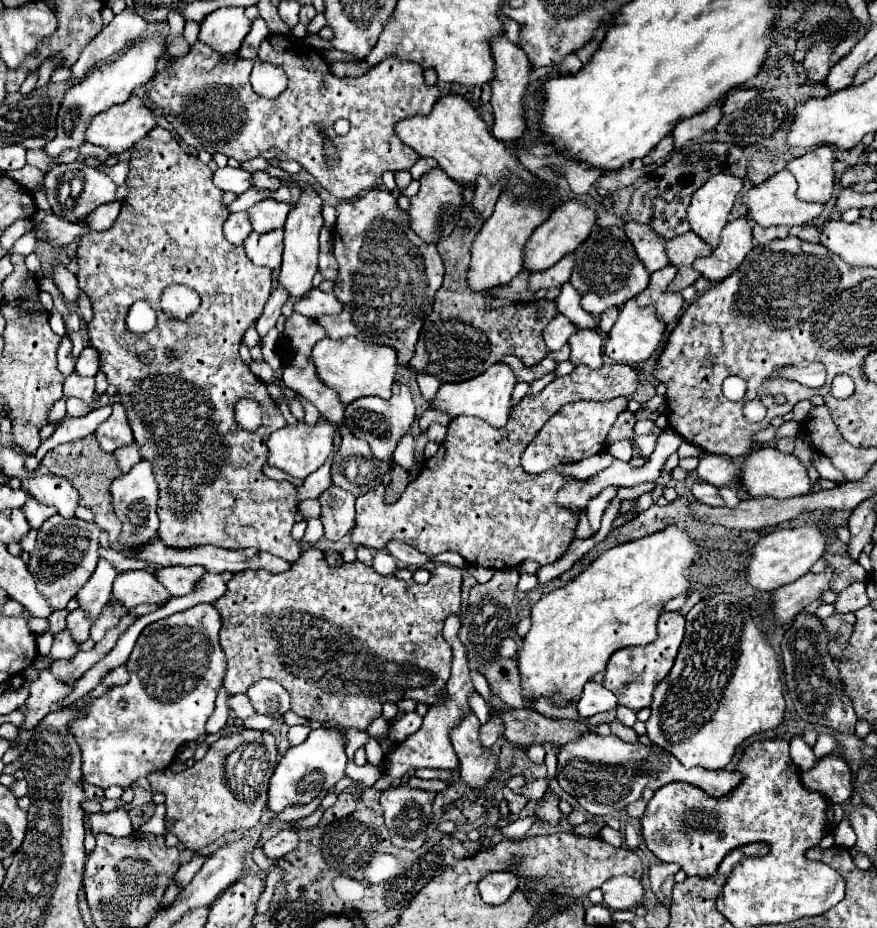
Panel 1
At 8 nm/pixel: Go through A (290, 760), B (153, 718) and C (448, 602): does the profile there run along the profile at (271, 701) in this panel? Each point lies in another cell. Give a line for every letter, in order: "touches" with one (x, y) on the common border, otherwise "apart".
A: apart
B: apart
C: touches (278, 683)

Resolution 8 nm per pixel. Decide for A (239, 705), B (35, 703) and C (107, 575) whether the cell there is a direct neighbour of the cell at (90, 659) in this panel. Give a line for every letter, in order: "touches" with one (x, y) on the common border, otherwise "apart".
A: apart
B: touches (59, 679)
C: apart

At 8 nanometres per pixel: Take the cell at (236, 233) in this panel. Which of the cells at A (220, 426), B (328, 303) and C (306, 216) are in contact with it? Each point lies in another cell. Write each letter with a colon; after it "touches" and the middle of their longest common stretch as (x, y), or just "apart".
A: touches (224, 234)
B: apart
C: apart

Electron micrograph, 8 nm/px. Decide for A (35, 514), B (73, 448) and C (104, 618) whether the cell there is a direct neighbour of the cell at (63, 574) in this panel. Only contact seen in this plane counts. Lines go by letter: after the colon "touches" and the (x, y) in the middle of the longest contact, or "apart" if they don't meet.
A: touches (46, 520)
B: touches (98, 525)
C: apart

